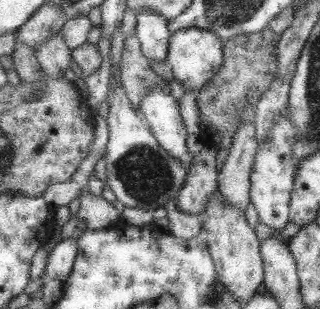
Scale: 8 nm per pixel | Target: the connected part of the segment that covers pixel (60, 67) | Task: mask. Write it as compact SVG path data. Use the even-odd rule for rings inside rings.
M62 33L54 34L42 46L38 46L36 55L43 67L43 73L52 78L64 78L64 71L71 70L70 62L73 59L73 50L68 48Z

